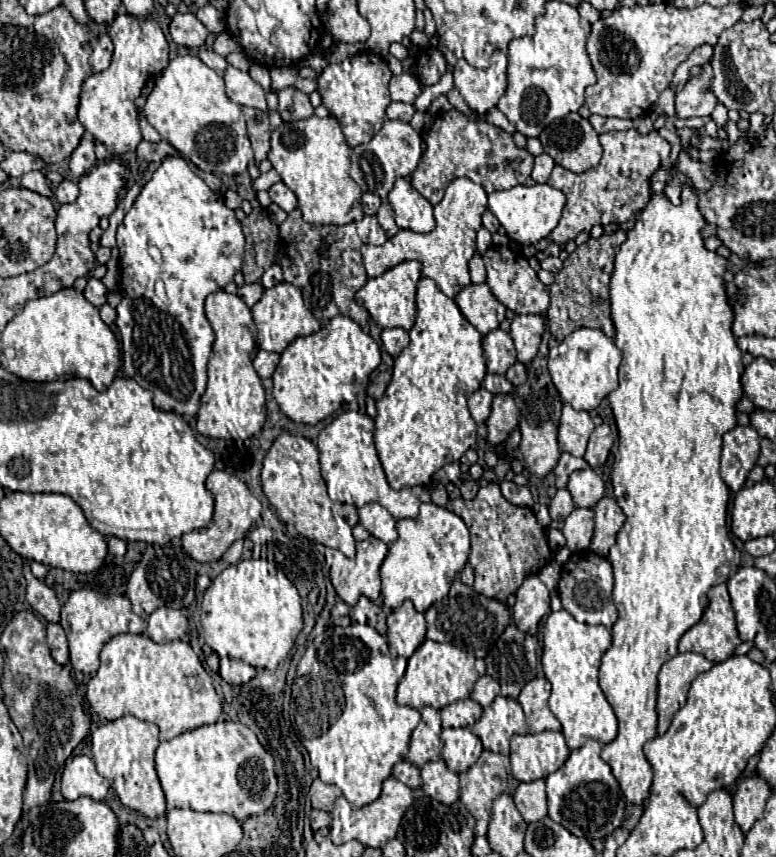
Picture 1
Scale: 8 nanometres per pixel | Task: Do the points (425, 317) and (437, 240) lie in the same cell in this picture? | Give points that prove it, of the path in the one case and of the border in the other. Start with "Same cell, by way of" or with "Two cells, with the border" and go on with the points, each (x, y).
Two cells, with the border (422, 277), (432, 278), (437, 283), (439, 290), (441, 290), (443, 294), (446, 294), (448, 297), (452, 297)

